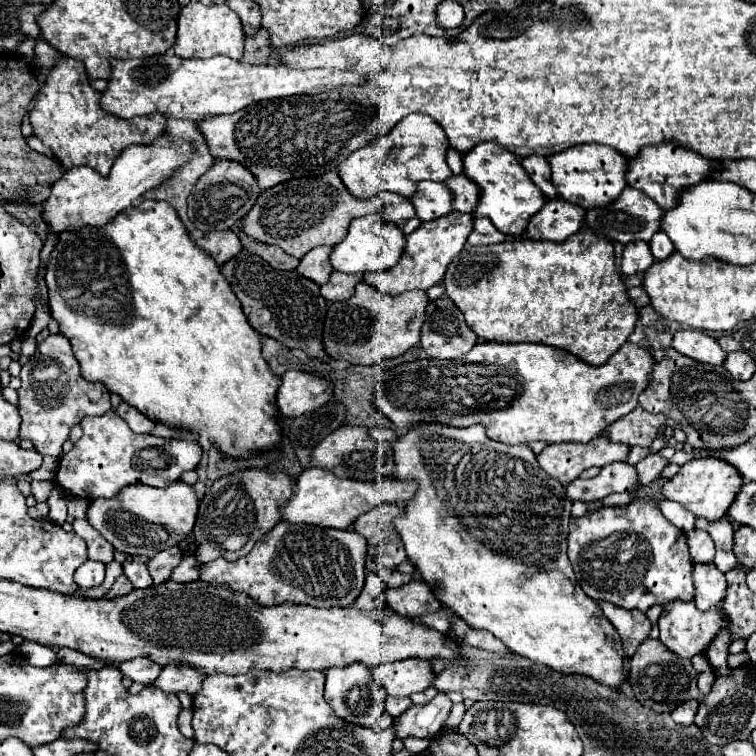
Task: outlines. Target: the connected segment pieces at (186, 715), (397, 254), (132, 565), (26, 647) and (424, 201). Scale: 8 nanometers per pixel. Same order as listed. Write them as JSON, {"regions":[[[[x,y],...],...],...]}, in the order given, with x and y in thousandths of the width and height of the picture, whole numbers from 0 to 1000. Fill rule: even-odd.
{"regions":[[[[242,938],[239,943],[237,943],[237,964],[239,964],[239,970],[242,972],[247,972],[247,975],[255,975],[255,962],[253,962],[253,948],[255,948],[255,940],[253,938]]],[[[483,284],[475,290],[467,290],[462,298],[462,306],[451,321],[446,321],[435,337],[435,348],[443,358],[451,361],[485,361],[485,358],[509,358],[525,351],[525,345],[533,337],[536,327],[536,311],[525,298],[507,290],[507,284]]],[[[168,742],[163,747],[163,753],[165,753],[165,761],[171,763],[171,769],[176,771],[179,779],[192,779],[192,776],[202,774],[192,745],[187,745],[187,742]]],[[[30,848],[28,864],[40,880],[48,882],[63,882],[73,877],[73,861],[67,856],[57,856],[57,853],[44,851],[44,848]]],[[[557,239],[544,269],[552,276],[557,292],[573,292],[599,282],[599,258],[591,245],[578,245],[573,239]]]]}

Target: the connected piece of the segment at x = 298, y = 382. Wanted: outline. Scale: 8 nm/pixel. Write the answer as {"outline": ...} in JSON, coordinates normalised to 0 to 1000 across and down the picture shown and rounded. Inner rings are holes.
{"outline":[[[380,491],[372,499],[372,512],[366,515],[366,538],[372,549],[393,552],[393,549],[417,544],[435,530],[435,525],[440,522],[440,509],[435,509],[430,520],[414,522],[406,512],[414,501],[417,496],[409,496],[401,491]]]}

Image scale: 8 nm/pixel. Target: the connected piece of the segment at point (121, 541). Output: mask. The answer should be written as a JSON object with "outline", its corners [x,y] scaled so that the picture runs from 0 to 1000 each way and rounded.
{"outline":[[[231,636],[224,644],[197,644],[197,642],[168,642],[149,660],[126,660],[118,665],[115,689],[136,705],[136,710],[165,734],[192,734],[202,737],[210,729],[234,721],[245,713],[261,684],[261,655],[253,642]]]}

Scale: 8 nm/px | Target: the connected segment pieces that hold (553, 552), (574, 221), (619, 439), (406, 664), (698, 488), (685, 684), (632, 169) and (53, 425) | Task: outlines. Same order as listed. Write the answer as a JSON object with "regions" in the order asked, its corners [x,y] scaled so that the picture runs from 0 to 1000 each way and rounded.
{"regions":[[[[552,562],[541,573],[530,575],[522,583],[522,631],[530,636],[541,636],[541,634],[554,636],[554,652],[546,657],[546,663],[541,663],[536,668],[536,679],[530,684],[525,684],[520,689],[520,694],[536,718],[536,729],[538,729],[541,742],[552,750],[552,755],[557,758],[557,763],[562,769],[575,769],[575,787],[581,790],[581,795],[591,806],[597,806],[604,816],[610,816],[618,827],[623,827],[623,832],[642,832],[642,835],[652,837],[679,864],[689,866],[689,869],[697,869],[697,872],[716,877],[716,880],[721,880],[731,888],[739,888],[745,893],[774,893],[774,896],[787,898],[795,906],[808,909],[808,911],[821,909],[821,903],[827,901],[827,888],[824,888],[827,866],[821,858],[821,843],[819,843],[816,832],[811,832],[811,827],[795,811],[792,800],[771,784],[771,779],[755,753],[755,745],[750,739],[747,710],[753,705],[750,700],[753,700],[758,663],[753,663],[747,657],[747,644],[737,634],[726,631],[710,615],[710,604],[697,589],[684,589],[684,591],[679,589],[676,591],[676,589],[663,589],[657,583],[647,583],[639,562],[626,562],[618,567],[604,567],[604,565],[591,565],[591,562]]],[[[734,261],[700,292],[700,303],[694,306],[692,313],[708,319],[742,321],[771,300],[771,290],[774,290],[774,276],[755,271],[742,261]]],[[[848,538],[837,541],[837,546],[821,552],[806,567],[800,575],[813,586],[827,589],[845,589],[845,591],[861,591],[864,581],[869,578],[872,565],[882,557],[882,552],[874,552],[874,546],[853,546]]],[[[533,872],[499,882],[496,896],[515,919],[546,919],[573,906],[573,877],[562,872]]],[[[938,604],[938,607],[917,607],[911,612],[906,612],[898,620],[898,626],[874,644],[874,655],[877,655],[877,660],[901,665],[919,684],[930,684],[935,689],[948,689],[962,679],[962,673],[970,665],[970,657],[978,652],[980,642],[983,642],[983,636],[980,636],[980,628],[975,626],[975,620],[970,620],[959,610]]],[[[866,845],[851,848],[832,877],[832,903],[840,914],[843,927],[869,943],[888,943],[890,938],[896,938],[896,933],[911,925],[927,925],[922,896],[925,890],[914,880],[914,872],[896,869],[896,864],[885,861],[880,853],[874,853],[874,848]]],[[[874,189],[874,192],[851,194],[843,208],[832,210],[829,242],[856,255],[874,276],[885,279],[896,271],[898,258],[906,250],[933,237],[940,237],[940,229],[951,224],[954,224],[951,213],[933,213],[933,208],[927,208],[925,202],[917,202],[914,197],[901,197],[901,192],[893,192],[893,189]]],[[[81,440],[65,443],[49,456],[49,467],[28,488],[28,512],[22,520],[22,538],[30,554],[25,578],[38,581],[54,602],[78,604],[97,562],[107,560],[110,552],[128,552],[147,544],[142,512],[134,507],[118,507],[107,499],[91,448]]]]}

